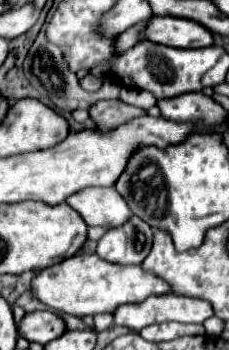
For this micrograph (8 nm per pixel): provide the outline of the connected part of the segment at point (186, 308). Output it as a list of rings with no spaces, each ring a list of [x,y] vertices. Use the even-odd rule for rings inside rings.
[[[167,293],[165,297],[147,297],[147,301],[139,305],[121,305],[113,317],[117,325],[141,331],[147,325],[163,321],[203,323],[211,315],[213,307],[209,301]]]

